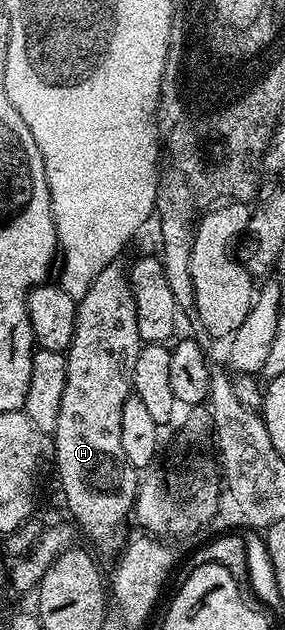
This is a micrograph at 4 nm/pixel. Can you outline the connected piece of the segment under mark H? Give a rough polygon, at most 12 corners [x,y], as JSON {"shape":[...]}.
{"shape":[[128,266],[78,298],[55,469],[103,553],[140,474],[123,408],[141,348]]}

